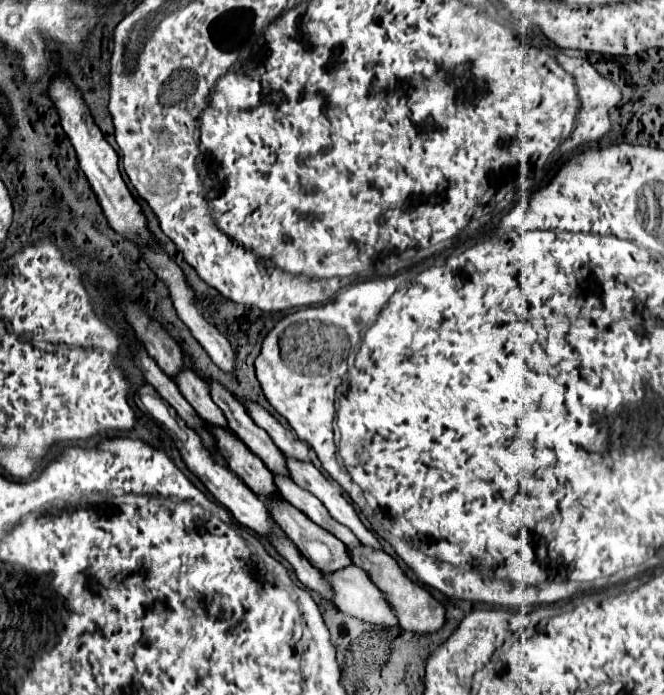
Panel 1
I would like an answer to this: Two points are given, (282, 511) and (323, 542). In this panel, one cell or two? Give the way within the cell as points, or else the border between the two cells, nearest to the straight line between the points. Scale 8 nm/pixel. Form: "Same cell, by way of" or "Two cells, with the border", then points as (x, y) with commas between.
Same cell, by way of (298, 518)

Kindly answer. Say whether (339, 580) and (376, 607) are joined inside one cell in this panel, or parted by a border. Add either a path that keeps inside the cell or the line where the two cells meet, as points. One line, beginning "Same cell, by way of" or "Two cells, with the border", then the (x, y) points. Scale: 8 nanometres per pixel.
Same cell, by way of (357, 595)

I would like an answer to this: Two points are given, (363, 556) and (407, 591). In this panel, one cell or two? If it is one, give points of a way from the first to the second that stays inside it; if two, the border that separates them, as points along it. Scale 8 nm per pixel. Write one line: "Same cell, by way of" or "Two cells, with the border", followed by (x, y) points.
Same cell, by way of (389, 569)

